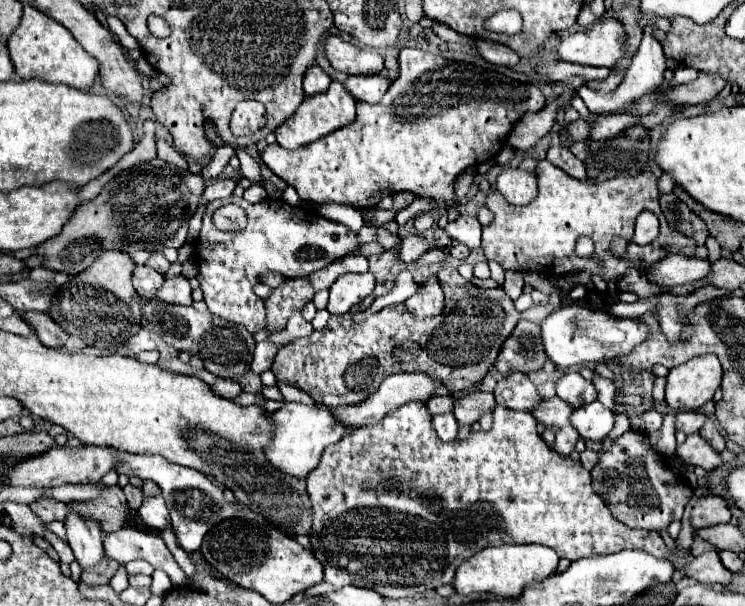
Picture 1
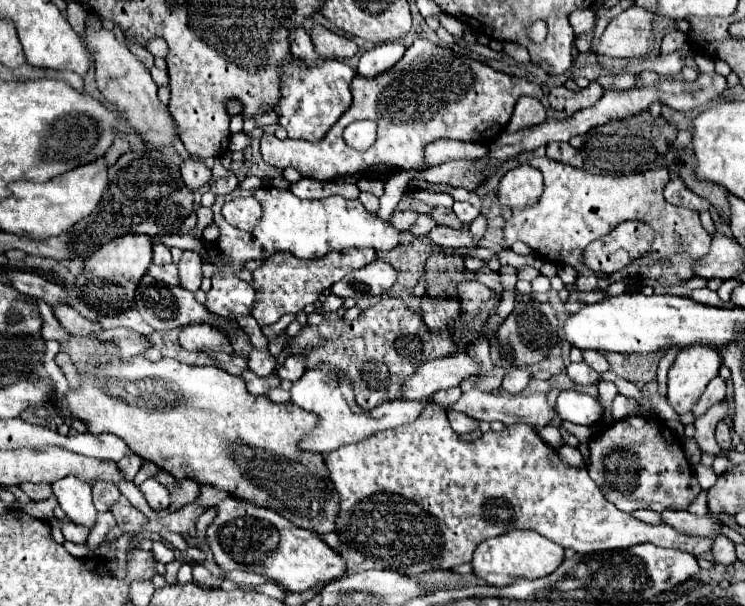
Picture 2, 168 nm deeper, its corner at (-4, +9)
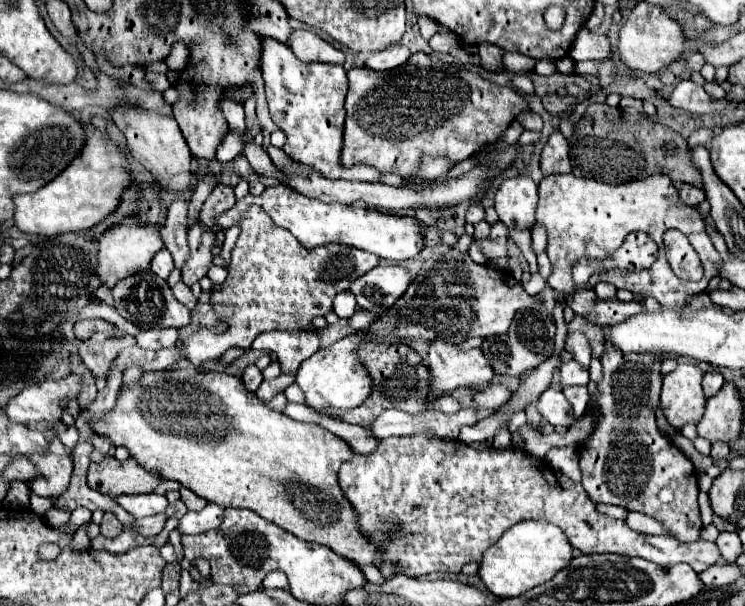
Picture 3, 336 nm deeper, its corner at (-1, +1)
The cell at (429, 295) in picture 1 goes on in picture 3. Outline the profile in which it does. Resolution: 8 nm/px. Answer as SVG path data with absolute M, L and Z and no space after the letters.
M435 339L435 341L431 341L431 347L429 347L429 375L431 375L431 385L429 385L427 399L435 401L437 397L451 393L453 389L459 389L459 387L469 387L469 389L481 391L485 385L491 383L495 371L491 367L491 363L485 359L485 355L481 353L481 349L461 351L457 345L453 345L445 339Z

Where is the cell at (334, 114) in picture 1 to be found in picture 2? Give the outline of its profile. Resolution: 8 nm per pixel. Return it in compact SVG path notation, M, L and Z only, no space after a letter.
M290 57L282 67L282 91L280 103L276 105L276 113L280 117L280 125L288 131L290 139L304 141L320 141L328 133L328 129L340 119L340 115L350 107L350 81L354 79L354 69L350 69L342 61L318 59L318 63L304 65L302 59Z

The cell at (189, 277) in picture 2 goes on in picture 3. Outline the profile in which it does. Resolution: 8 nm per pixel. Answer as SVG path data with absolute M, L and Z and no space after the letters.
M199 223L189 229L189 259L183 265L181 281L191 287L207 275L211 265L211 249L215 245L215 233L205 231Z

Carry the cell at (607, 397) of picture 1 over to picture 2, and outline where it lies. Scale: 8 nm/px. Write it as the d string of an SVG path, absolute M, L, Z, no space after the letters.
M588 349L588 351L582 351L582 355L584 355L584 363L590 365L596 373L604 373L604 371L610 369L610 367L608 367L608 361L606 361L604 355L600 355L598 351Z

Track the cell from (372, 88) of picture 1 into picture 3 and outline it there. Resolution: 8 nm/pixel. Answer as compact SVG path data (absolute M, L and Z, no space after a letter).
M391 45L383 51L371 53L367 57L365 65L375 71L387 71L387 69L395 69L395 67L403 65L409 59L409 55L411 55L411 51L405 45Z

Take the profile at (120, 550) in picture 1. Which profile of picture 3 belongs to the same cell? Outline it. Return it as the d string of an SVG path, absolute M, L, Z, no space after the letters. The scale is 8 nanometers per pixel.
M207 503L201 511L187 511L177 525L181 535L197 535L209 529L217 529L223 517L223 507L215 503Z

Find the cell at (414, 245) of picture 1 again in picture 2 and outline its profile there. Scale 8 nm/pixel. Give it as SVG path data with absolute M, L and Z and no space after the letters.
M436 227L428 233L428 239L434 241L438 247L444 249L458 249L458 247L478 247L480 243L472 239L472 235L466 229L448 229L448 227Z

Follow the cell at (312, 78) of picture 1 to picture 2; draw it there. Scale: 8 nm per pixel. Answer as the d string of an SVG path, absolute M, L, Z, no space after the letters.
M294 25L290 31L290 51L294 57L298 57L306 63L320 59L320 55L314 51L314 45L310 43L310 35L306 33L306 29L302 25Z

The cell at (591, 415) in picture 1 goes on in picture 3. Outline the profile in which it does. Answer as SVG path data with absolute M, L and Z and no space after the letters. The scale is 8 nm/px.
M547 389L545 393L541 393L539 403L537 403L541 415L551 423L551 425L563 425L563 427L571 427L575 415L573 415L573 407L571 403L565 399L565 395L557 389Z

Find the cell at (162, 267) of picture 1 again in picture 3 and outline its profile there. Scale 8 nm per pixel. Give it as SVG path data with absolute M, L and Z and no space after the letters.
M167 249L157 251L157 255L151 261L151 271L155 275L159 275L161 279L167 279L169 273L171 273L171 269L173 269L173 257L171 257L171 253Z

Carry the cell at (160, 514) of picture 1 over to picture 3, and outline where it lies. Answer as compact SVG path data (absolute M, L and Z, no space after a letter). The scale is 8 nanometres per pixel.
M145 493L145 495L119 495L117 503L129 511L133 517L149 517L163 513L167 509L167 497Z

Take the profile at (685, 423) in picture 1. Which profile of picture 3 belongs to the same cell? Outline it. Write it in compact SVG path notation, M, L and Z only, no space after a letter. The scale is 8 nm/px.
M715 371L715 373L705 373L705 377L703 377L703 393L705 393L705 397L709 399L709 397L713 397L713 395L717 395L719 391L721 391L721 387L723 387L723 375L719 373L719 371Z

